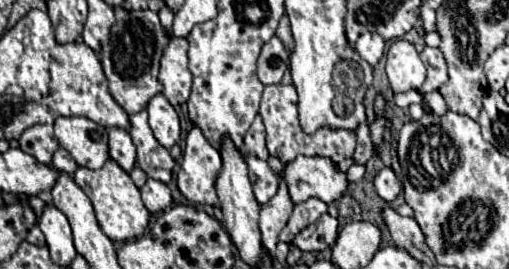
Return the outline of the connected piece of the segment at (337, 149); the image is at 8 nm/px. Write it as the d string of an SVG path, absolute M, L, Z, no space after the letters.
M268 85L264 87L262 93L262 103L260 103L260 115L266 125L266 147L270 155L278 157L284 163L290 163L298 155L308 155L308 157L328 157L336 162L342 159L351 158L356 147L356 129L332 129L332 127L320 127L320 131L308 135L302 131L300 121L298 121L298 95L296 87L292 85Z

